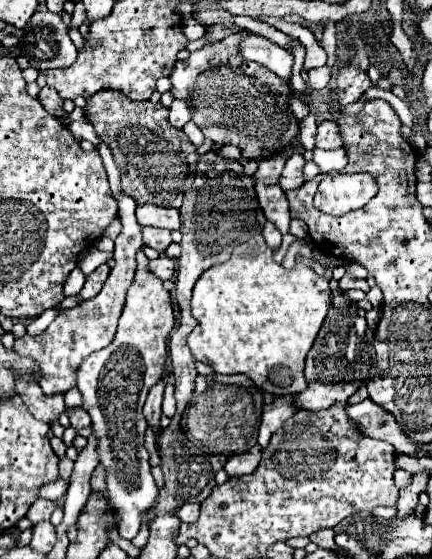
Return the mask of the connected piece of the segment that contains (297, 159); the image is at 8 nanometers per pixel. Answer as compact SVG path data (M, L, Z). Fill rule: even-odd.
M292 153L292 157L286 161L286 167L282 171L282 177L280 177L280 187L284 191L290 191L290 189L298 189L302 187L304 183L304 157L302 153Z

